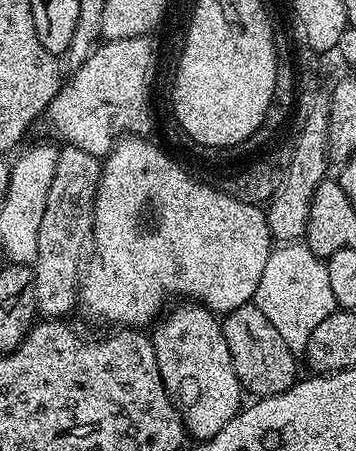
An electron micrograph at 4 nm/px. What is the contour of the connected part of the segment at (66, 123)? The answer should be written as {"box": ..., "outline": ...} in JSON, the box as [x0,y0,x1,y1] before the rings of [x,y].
{"box":[46,37,156,156],"outline":[[[151,37],[146,38],[131,38],[130,40],[110,40],[103,44],[97,45],[96,49],[92,51],[91,56],[82,63],[81,66],[75,67],[71,71],[72,79],[65,81],[61,85],[60,91],[56,93],[53,100],[46,109],[46,118],[48,116],[48,122],[52,125],[52,130],[61,138],[61,143],[69,146],[77,146],[82,148],[86,152],[97,156],[106,156],[112,151],[113,146],[120,141],[122,136],[144,136],[149,132],[148,129],[152,126],[152,77],[156,74],[156,50],[152,47],[153,39]]]}

